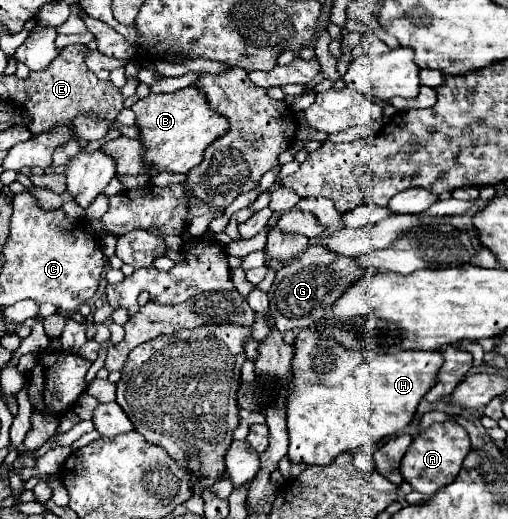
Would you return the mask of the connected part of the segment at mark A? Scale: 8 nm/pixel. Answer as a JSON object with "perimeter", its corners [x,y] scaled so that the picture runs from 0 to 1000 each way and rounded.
{"perimeter":[[[878,809],[866,817],[850,817],[850,825],[843,825],[839,832],[831,832],[815,844],[807,871],[799,871],[799,879],[791,882],[787,913],[819,948],[850,956],[854,948],[862,948],[870,936],[886,933],[902,917],[909,890],[925,867],[929,867],[925,844],[902,813]]]}

